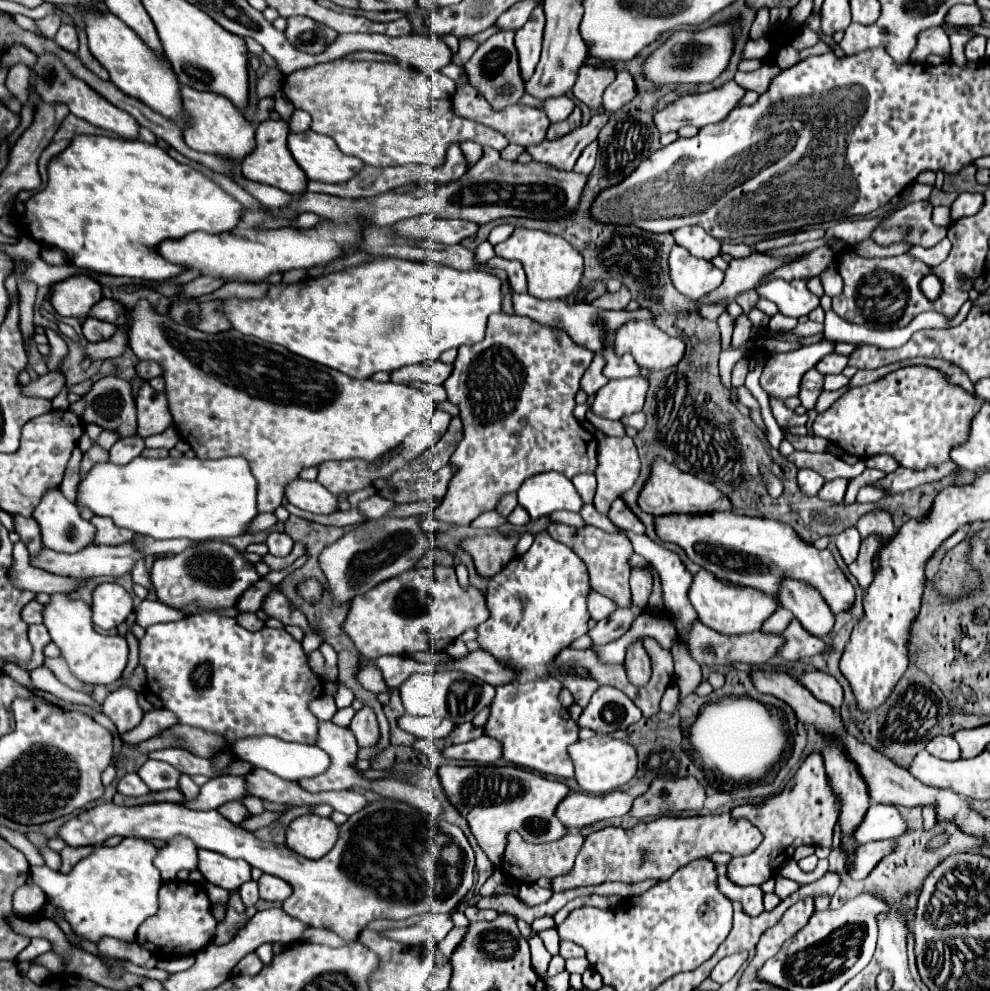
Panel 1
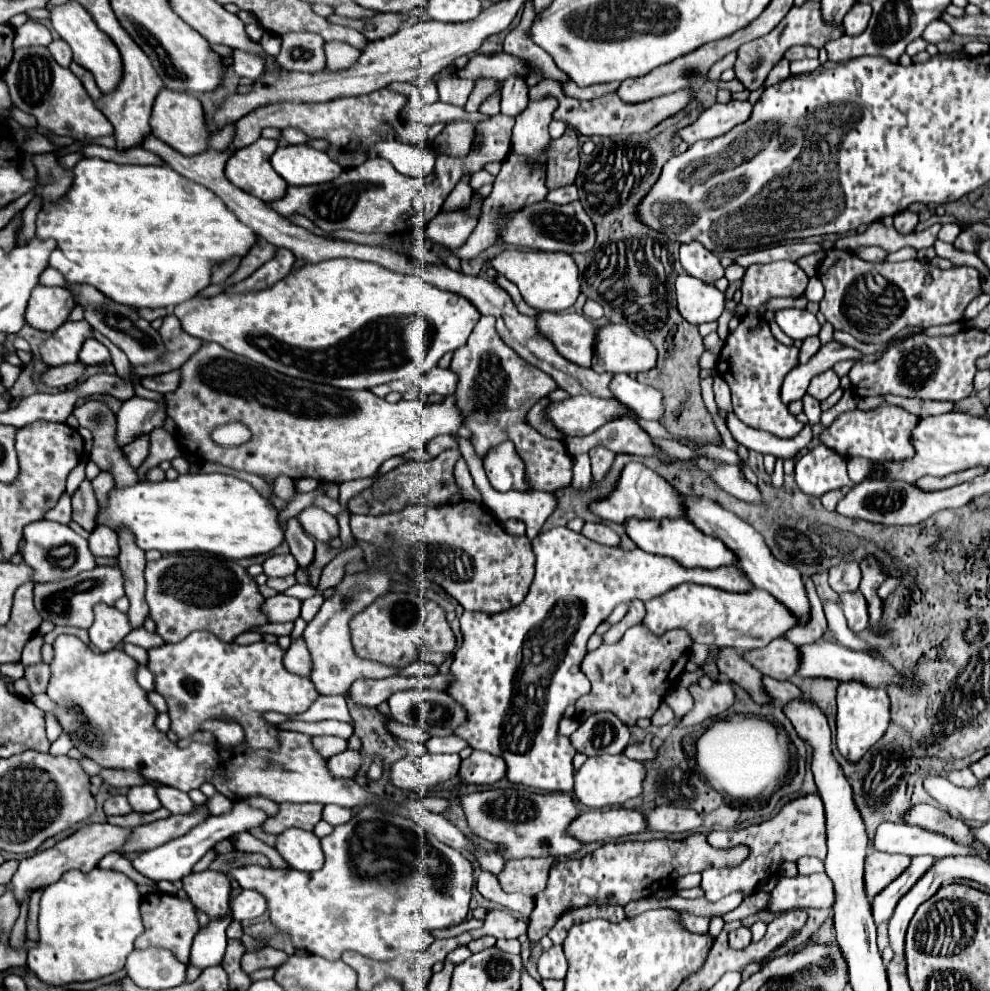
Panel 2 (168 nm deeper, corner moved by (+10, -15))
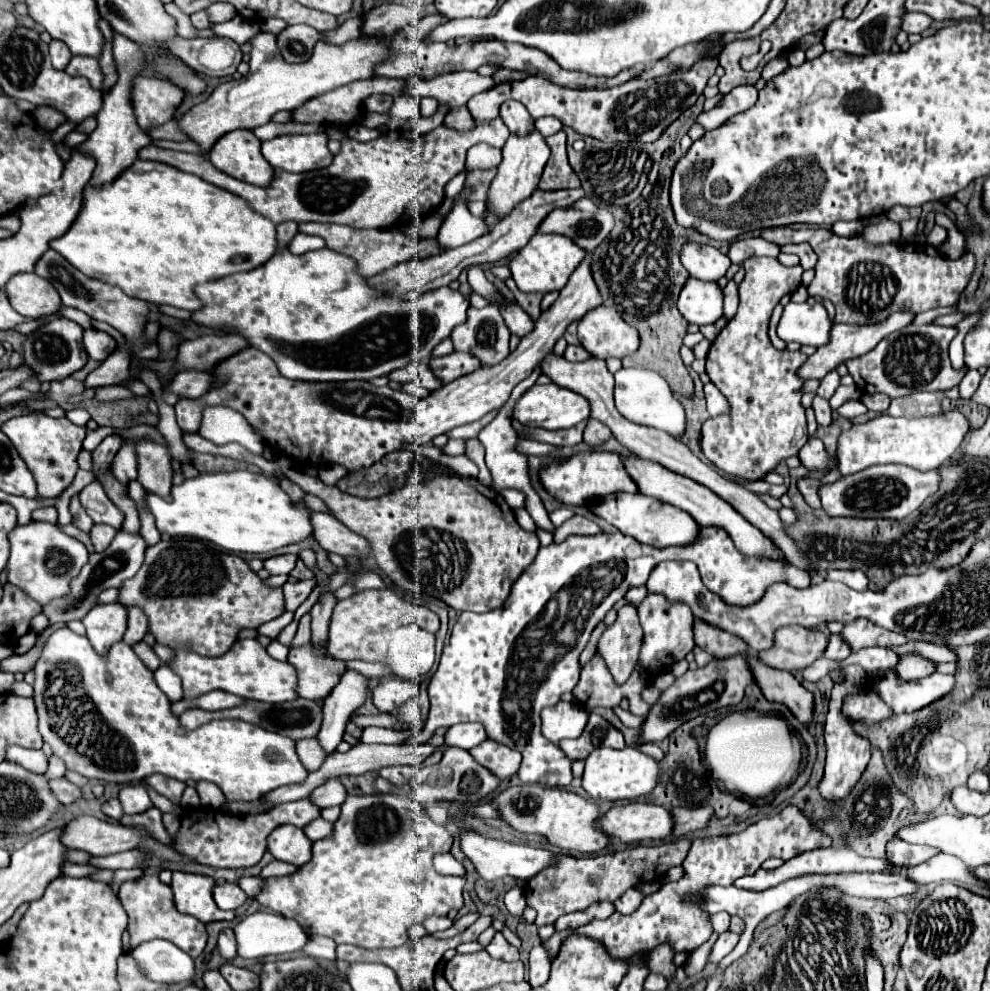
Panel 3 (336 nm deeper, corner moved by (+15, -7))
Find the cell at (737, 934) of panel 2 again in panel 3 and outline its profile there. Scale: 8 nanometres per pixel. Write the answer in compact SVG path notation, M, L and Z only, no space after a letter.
M731 931L723 933L723 935L715 941L715 945L713 945L711 953L709 953L709 963L719 963L725 955L729 955L729 953L735 949L737 941L739 941L739 935L737 935L737 933L731 933Z

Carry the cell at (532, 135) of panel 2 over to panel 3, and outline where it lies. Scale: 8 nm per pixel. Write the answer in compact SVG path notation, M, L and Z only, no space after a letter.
M535 129L533 135L527 135L525 139L517 139L517 135L511 135L509 141L503 147L503 161L499 165L499 171L495 175L495 179L489 185L487 191L487 203L485 203L485 213L483 217L495 215L499 219L507 217L521 201L529 199L529 195L533 195L533 191L537 189L537 183L541 179L543 167L549 159L549 147L545 147L543 135L539 135L539 131Z

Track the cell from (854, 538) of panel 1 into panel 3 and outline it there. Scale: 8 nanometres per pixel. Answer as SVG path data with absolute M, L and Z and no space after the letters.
M853 569L853 571L827 571L827 579L831 581L839 581L839 583L845 583L847 587L855 589L855 591L863 591L869 583L867 575L859 569Z

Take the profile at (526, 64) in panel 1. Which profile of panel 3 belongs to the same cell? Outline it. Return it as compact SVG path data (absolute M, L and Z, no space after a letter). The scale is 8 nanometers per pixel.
M507 101L501 105L501 119L507 125L509 133L517 137L525 137L535 129L533 117L527 113L527 109L521 103L515 101Z

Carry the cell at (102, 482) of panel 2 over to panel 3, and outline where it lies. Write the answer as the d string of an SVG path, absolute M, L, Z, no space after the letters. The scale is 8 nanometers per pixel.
M99 481L89 483L81 493L79 493L79 501L85 507L87 515L93 519L93 523L105 523L111 525L113 529L121 529L123 525L123 511L119 511L115 507L115 503L107 497L103 485Z

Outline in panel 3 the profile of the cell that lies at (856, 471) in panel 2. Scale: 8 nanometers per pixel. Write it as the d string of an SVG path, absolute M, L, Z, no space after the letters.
M959 411L905 419L891 415L877 415L865 423L851 425L837 439L837 469L841 475L859 473L871 465L899 463L917 471L935 471L959 449L965 435L969 433L967 419Z

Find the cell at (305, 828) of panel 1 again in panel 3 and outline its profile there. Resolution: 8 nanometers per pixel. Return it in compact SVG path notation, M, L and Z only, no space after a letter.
M281 825L267 837L267 851L285 863L305 865L311 859L311 841L299 827Z

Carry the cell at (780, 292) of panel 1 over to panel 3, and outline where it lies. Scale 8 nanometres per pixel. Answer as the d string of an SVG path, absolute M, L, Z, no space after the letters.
M787 303L777 325L777 335L785 343L797 341L801 345L821 347L829 343L831 325L827 309L821 303Z

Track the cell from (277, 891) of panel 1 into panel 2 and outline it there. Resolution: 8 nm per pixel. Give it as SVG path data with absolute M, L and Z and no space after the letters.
M246 889L242 891L234 901L232 901L232 915L238 921L246 921L246 919L256 919L260 915L264 915L268 911L268 903L266 897L260 895L254 889Z

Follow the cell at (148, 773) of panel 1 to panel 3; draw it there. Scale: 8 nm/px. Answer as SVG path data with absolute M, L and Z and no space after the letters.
M137 785L137 787L123 787L119 791L119 801L121 801L121 807L123 807L123 813L125 815L135 815L135 813L143 813L147 811L149 807L153 807L147 791L143 785Z

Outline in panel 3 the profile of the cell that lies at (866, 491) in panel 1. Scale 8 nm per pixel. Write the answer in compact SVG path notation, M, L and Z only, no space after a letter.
M877 465L867 467L855 475L837 479L835 483L819 487L819 499L829 517L881 517L881 519L903 519L915 511L933 491L937 491L939 475L937 471L921 473L911 467L901 465Z

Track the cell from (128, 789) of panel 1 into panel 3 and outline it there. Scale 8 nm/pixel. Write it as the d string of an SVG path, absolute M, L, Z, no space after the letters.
M109 799L103 803L103 813L115 821L119 821L123 817L123 809L121 809L121 803L119 799Z

